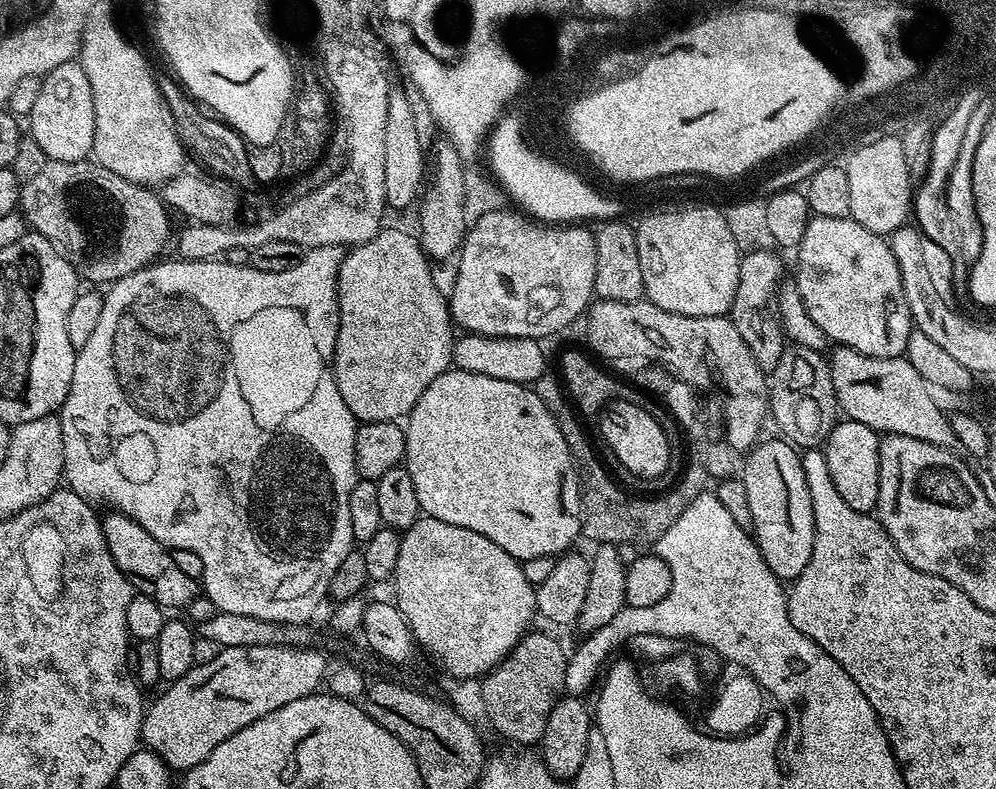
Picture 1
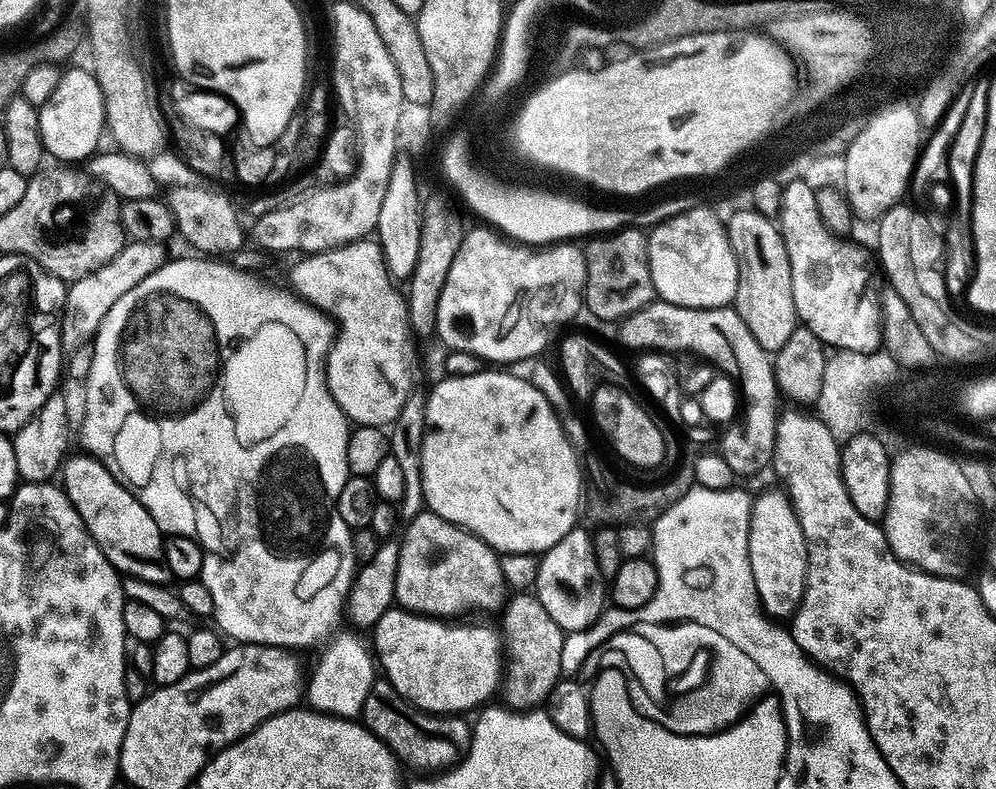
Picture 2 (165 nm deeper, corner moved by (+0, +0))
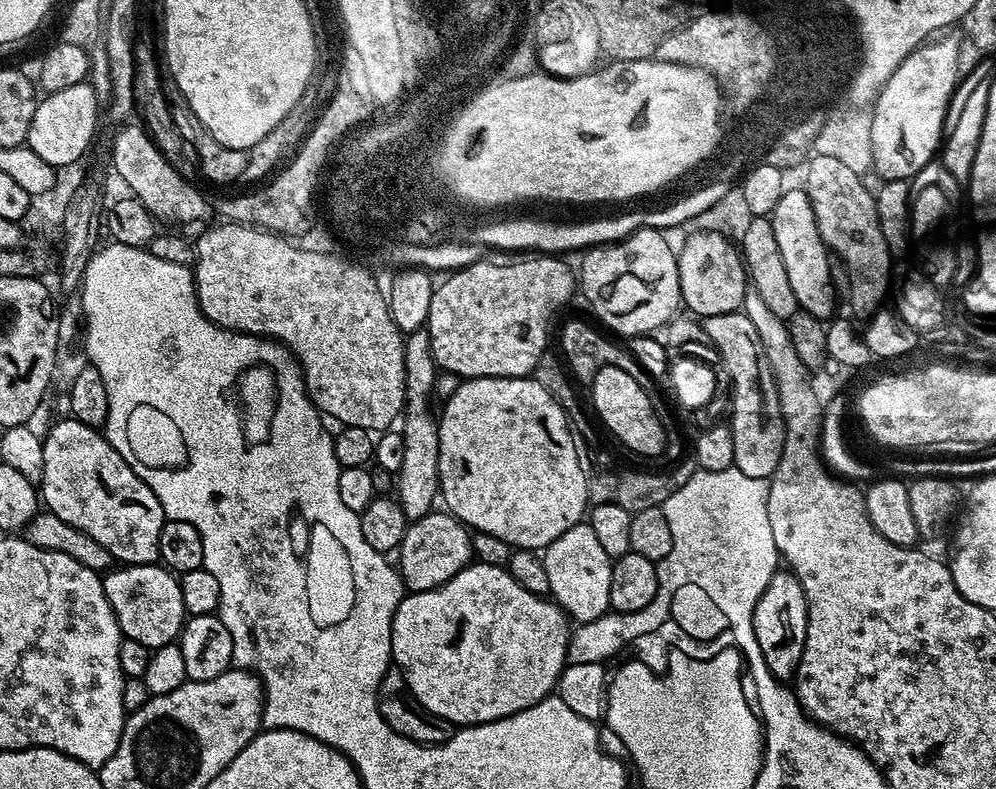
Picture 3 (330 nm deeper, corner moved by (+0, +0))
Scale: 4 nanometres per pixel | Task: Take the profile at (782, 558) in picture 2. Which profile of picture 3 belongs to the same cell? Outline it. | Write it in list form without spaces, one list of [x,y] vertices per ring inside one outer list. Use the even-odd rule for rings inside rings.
[[[777,570],[770,578],[762,598],[756,603],[752,615],[754,638],[758,638],[758,650],[762,650],[762,658],[768,667],[768,673],[778,682],[788,682],[796,675],[796,667],[800,664],[802,650],[806,646],[806,626],[808,625],[808,603],[806,594],[798,582],[796,573],[791,570]]]

